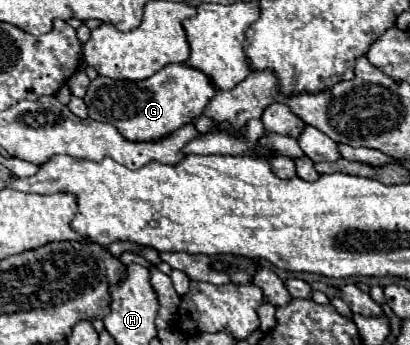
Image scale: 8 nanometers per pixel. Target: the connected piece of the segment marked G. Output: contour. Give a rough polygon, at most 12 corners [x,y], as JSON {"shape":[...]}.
{"shape":[[168,64],[140,82],[98,76],[84,102],[126,140],[162,138],[216,90]]}

